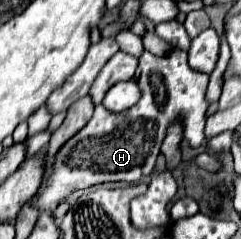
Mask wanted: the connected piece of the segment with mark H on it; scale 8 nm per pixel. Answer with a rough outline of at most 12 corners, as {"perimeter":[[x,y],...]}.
{"perimeter":[[144,51],[142,97],[96,105],[30,201],[54,211],[76,189],[136,183],[178,119],[204,143],[208,75],[186,51]]}

